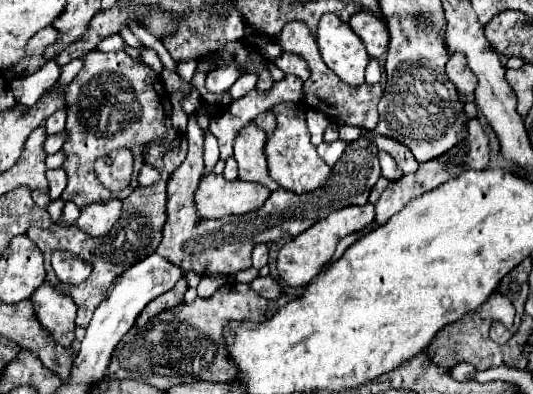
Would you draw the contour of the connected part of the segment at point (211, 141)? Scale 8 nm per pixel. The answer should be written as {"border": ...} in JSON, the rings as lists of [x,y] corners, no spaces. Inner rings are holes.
{"border":[[[205,132],[205,174],[213,172],[215,162],[219,160],[219,148],[217,148],[217,140],[211,132]]]}

